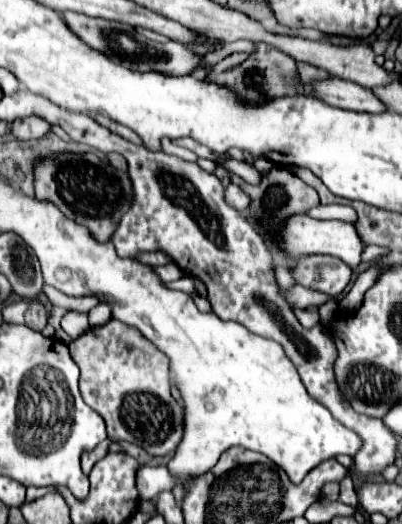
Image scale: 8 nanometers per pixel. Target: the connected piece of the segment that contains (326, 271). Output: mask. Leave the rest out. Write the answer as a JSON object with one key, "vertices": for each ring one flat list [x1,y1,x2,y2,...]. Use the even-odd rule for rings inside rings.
{"vertices":[[309,255,299,259,299,267,291,271,291,275,299,283,305,283,305,287,313,287,331,297,339,297,351,281,353,271,341,259,327,255]]}

